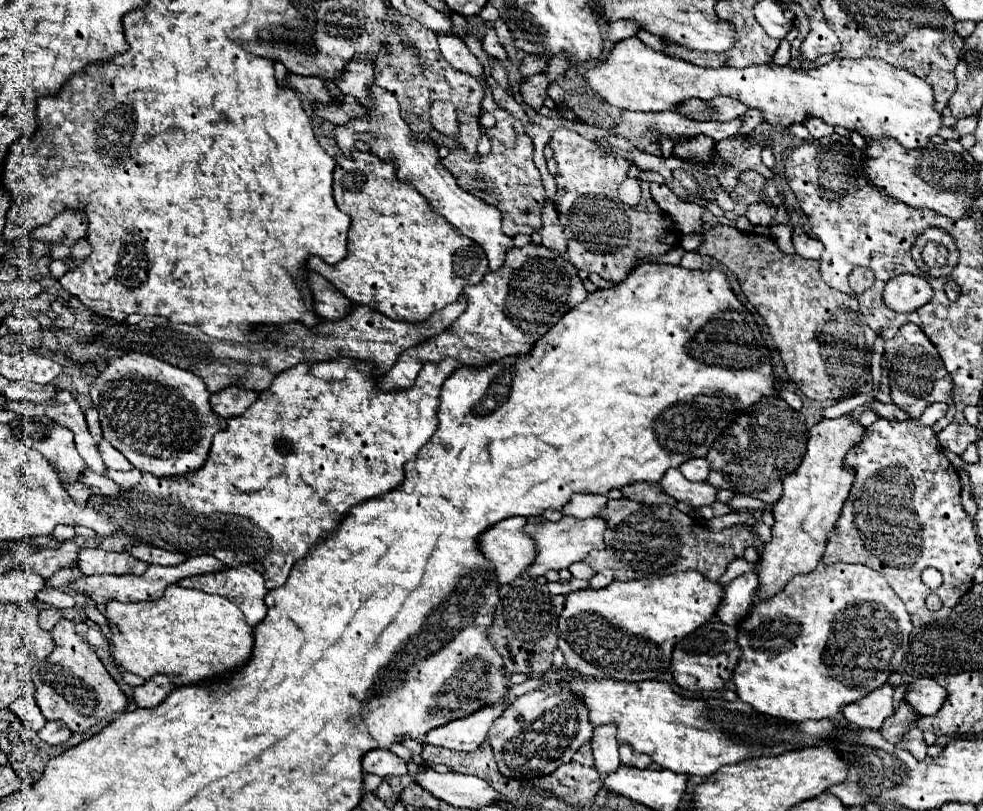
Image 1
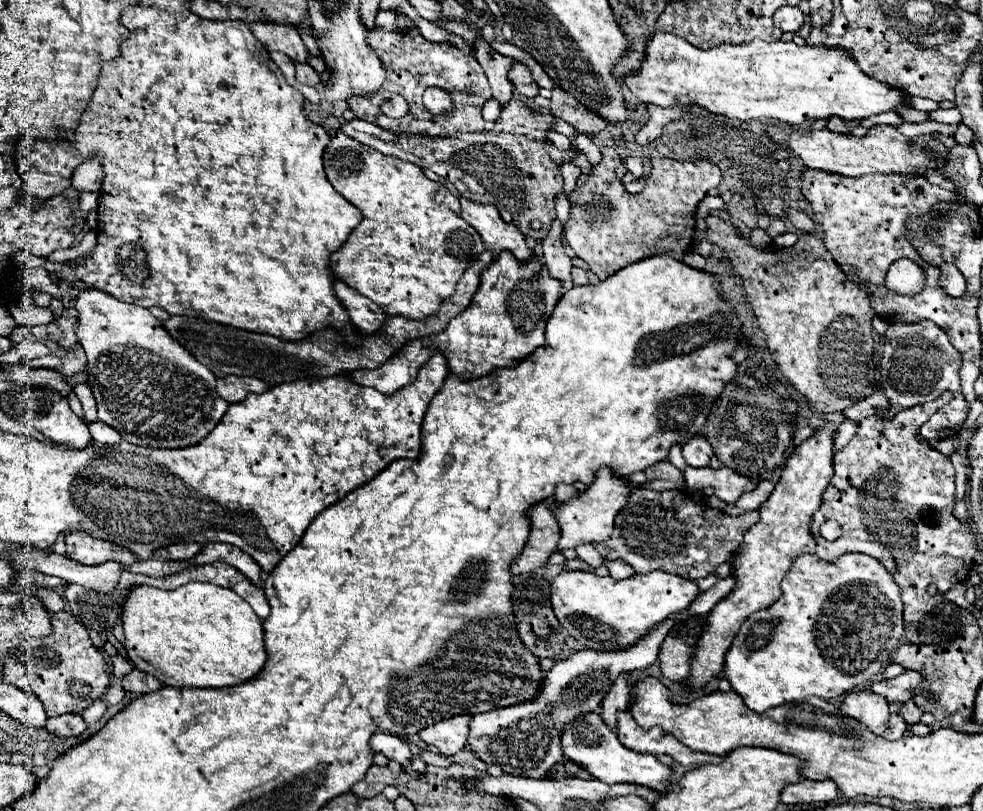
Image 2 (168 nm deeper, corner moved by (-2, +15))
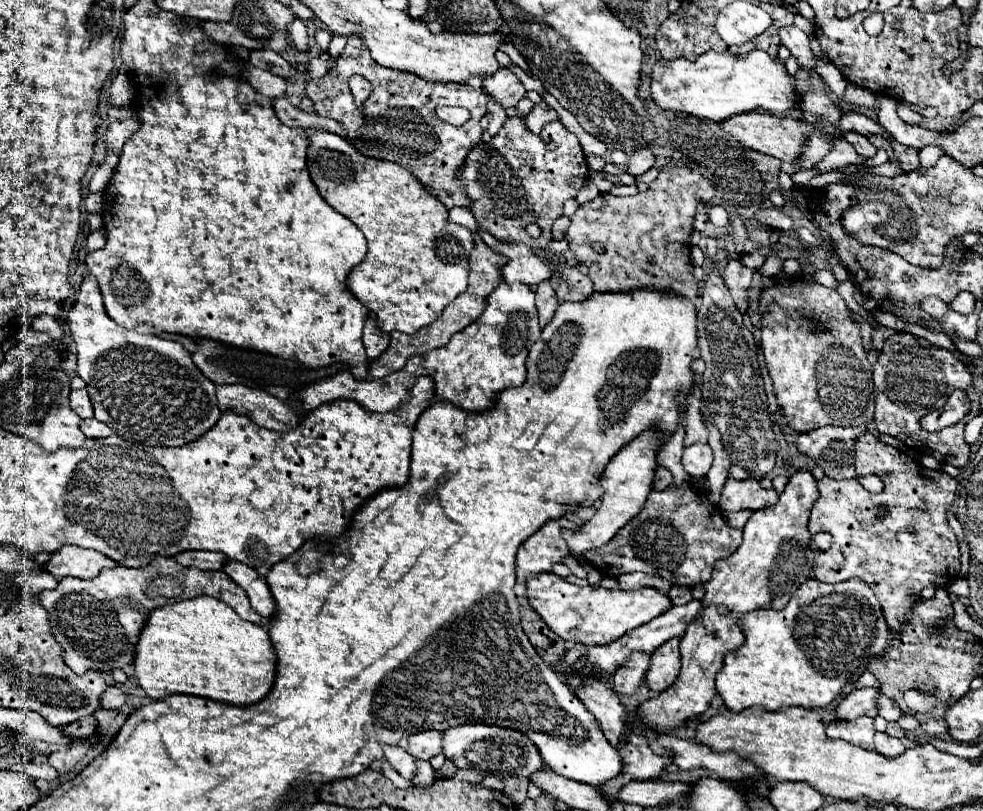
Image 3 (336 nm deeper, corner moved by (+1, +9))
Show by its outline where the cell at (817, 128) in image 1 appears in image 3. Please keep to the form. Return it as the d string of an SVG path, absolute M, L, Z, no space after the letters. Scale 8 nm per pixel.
M848 132L844 138L858 150L858 154L864 154L864 158L872 158L872 156L876 154L876 146L872 146L872 144L868 142L868 138L864 138L862 134Z

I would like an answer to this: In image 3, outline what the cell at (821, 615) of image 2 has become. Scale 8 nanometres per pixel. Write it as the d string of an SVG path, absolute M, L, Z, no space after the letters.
M810 578L808 582L804 582L804 584L798 588L798 592L790 598L790 602L788 602L788 606L786 606L784 610L780 610L780 612L776 612L776 610L752 610L752 612L748 612L748 614L744 614L744 616L738 618L738 626L740 626L742 632L744 632L744 644L742 644L738 650L728 652L728 654L724 656L722 668L720 668L718 676L716 676L716 692L720 694L724 706L726 706L728 710L732 710L732 712L742 712L742 710L746 710L746 708L750 708L750 706L762 706L762 708L766 708L766 710L780 710L780 708L784 708L784 706L804 706L804 708L808 708L808 710L814 710L814 708L828 708L828 706L840 696L840 692L842 692L842 688L846 686L846 682L848 682L848 680L854 680L856 676L860 676L860 674L866 670L870 658L884 654L884 650L886 650L886 646L888 646L888 638L890 638L890 628L888 628L888 624L886 624L886 620L884 620L884 616L882 616L882 608L880 608L880 604L878 604L874 592L872 592L862 580L858 580L858 578L840 582L840 584L824 584L824 582L818 582L818 580Z

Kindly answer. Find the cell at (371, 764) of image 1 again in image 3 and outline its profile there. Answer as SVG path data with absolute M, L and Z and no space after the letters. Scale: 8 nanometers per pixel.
M384 744L382 748L384 748L384 758L394 766L394 770L396 770L400 776L412 780L414 774L416 774L414 758L412 758L406 750L402 750L400 746L386 746L386 744Z

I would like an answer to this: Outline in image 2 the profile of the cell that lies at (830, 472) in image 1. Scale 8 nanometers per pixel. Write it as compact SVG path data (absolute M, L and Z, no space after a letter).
M825 422L821 428L815 430L811 438L807 438L801 446L795 446L791 456L787 458L775 490L771 492L769 500L759 508L761 520L747 530L743 544L733 558L733 576L737 578L737 588L725 600L721 600L707 618L707 628L691 660L691 678L687 680L691 688L705 686L723 670L725 652L729 650L741 624L749 614L771 606L781 596L779 584L791 568L793 560L801 554L815 554L817 544L809 526L815 510L823 504L823 492L831 482L835 436L835 424Z

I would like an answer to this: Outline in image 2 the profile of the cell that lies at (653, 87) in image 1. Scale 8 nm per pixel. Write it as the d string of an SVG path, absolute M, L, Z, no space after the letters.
M655 32L647 40L645 56L641 58L639 70L623 76L623 86L643 102L657 106L673 106L673 104L699 104L707 108L711 114L723 114L737 120L757 120L769 122L777 120L783 124L799 126L807 120L839 116L843 120L863 120L883 112L895 112L897 106L911 108L907 96L899 88L891 88L883 84L859 68L857 60L841 48L831 46L797 46L795 42L765 42L753 40L749 44L721 44L717 48L699 50L691 46L687 40L677 38L673 34Z

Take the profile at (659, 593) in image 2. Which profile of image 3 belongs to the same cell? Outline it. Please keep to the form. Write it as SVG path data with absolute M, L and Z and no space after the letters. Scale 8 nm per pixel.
M532 574L526 582L526 598L540 614L540 618L548 624L548 628L558 634L568 644L584 644L584 646L598 646L608 644L628 630L634 630L652 618L664 614L672 602L664 592L654 588L638 588L638 590L606 590L606 588L592 588L592 586L576 586L566 582L556 574Z

